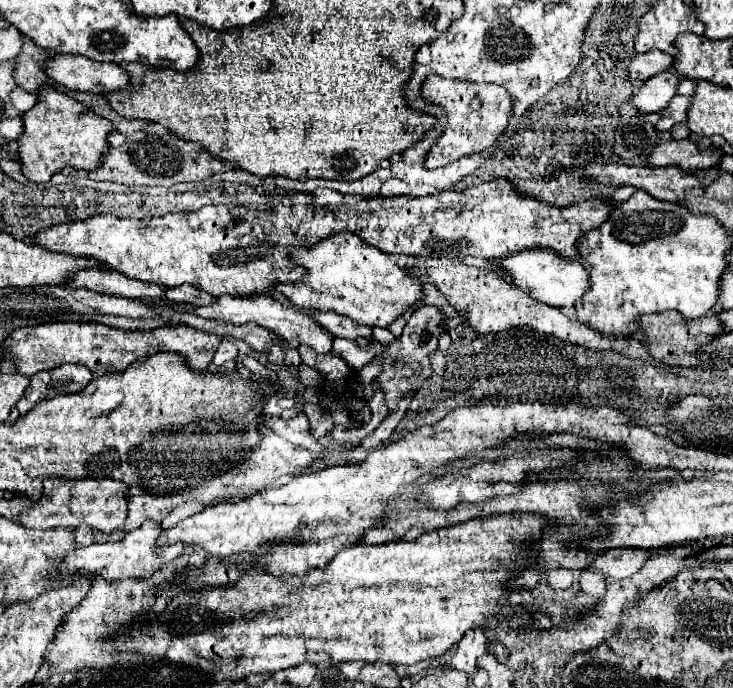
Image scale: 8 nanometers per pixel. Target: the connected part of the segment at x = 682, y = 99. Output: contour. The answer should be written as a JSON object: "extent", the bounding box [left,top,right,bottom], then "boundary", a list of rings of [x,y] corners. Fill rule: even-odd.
{"extent":[656,96,690,130],"boundary":[[[676,96],[676,100],[668,104],[668,110],[662,112],[662,120],[656,124],[656,130],[670,130],[674,124],[686,122],[688,108],[690,108],[690,96]]]}

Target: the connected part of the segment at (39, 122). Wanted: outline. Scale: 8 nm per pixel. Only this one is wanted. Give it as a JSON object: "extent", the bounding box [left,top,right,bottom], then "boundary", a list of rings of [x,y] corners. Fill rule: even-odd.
{"extent":[18,84,114,182],"boundary":[[[48,84],[40,88],[38,96],[38,104],[22,114],[24,134],[18,138],[18,154],[24,176],[34,182],[48,182],[52,174],[56,174],[64,166],[96,170],[110,148],[108,136],[114,132],[112,122]]]}

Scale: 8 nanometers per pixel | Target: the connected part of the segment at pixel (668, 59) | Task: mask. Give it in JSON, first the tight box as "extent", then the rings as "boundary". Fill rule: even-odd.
{"extent":[630,50,674,80],"boundary":[[[654,50],[646,54],[636,54],[630,68],[630,80],[648,80],[650,76],[656,76],[658,72],[666,72],[674,66],[674,56]]]}

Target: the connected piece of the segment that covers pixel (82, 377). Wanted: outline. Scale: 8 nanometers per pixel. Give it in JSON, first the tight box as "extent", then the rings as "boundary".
{"extent":[48,364,92,398],"boundary":[[[62,364],[54,368],[52,380],[48,384],[48,398],[56,398],[62,394],[76,394],[86,388],[86,384],[92,380],[92,374],[86,366],[82,364]]]}

